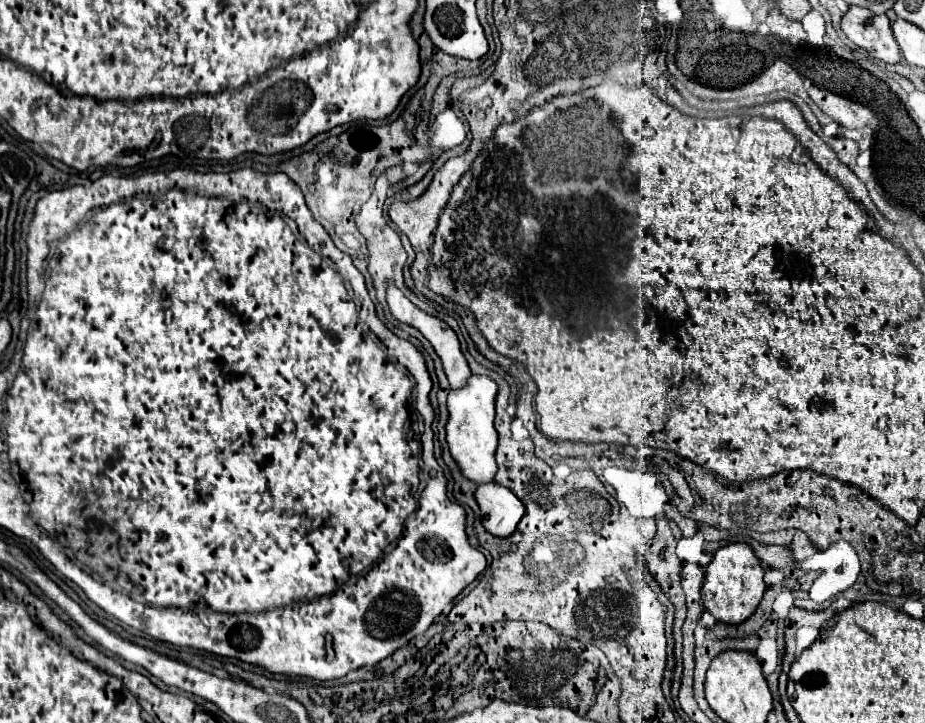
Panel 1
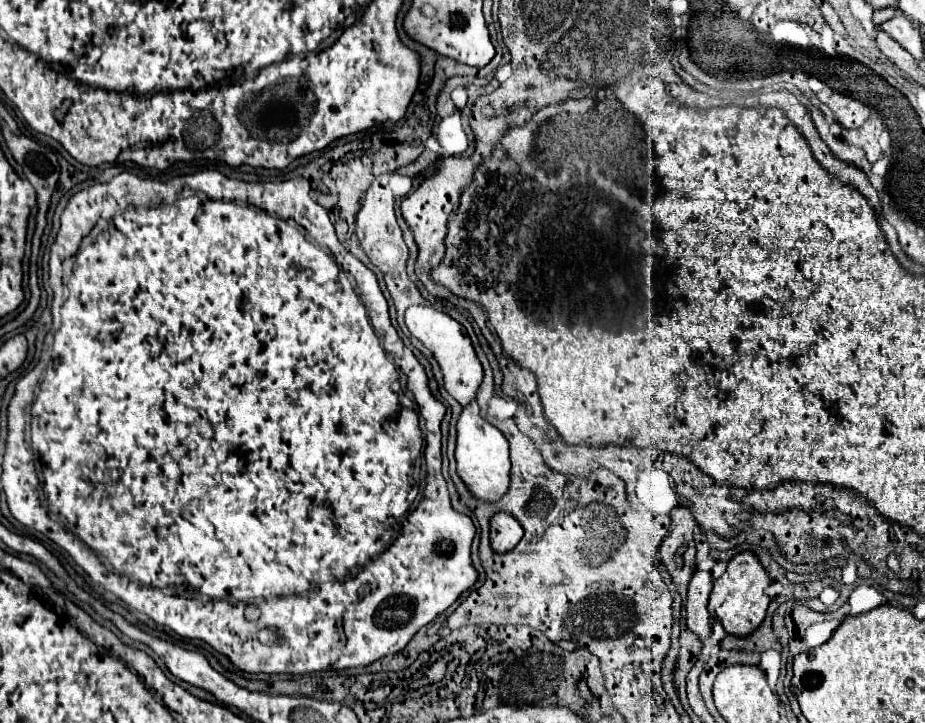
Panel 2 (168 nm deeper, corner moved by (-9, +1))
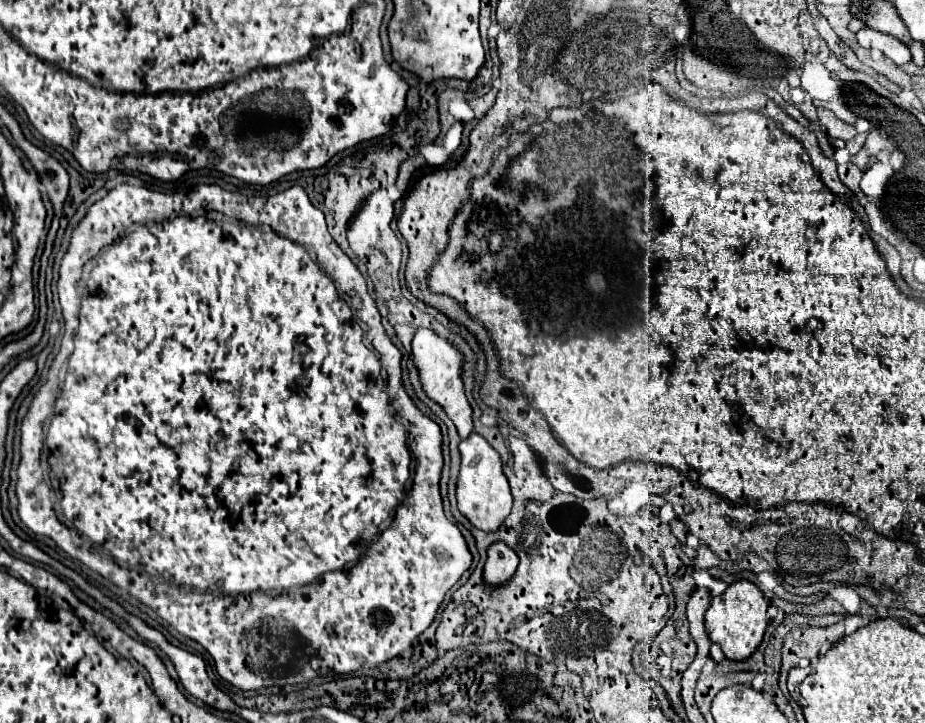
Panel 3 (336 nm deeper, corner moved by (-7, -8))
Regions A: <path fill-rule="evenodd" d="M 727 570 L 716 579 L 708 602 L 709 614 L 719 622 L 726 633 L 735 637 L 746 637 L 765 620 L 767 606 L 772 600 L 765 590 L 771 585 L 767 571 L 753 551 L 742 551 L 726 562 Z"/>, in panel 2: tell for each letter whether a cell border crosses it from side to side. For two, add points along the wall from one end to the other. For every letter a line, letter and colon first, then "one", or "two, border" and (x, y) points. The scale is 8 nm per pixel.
A: one

